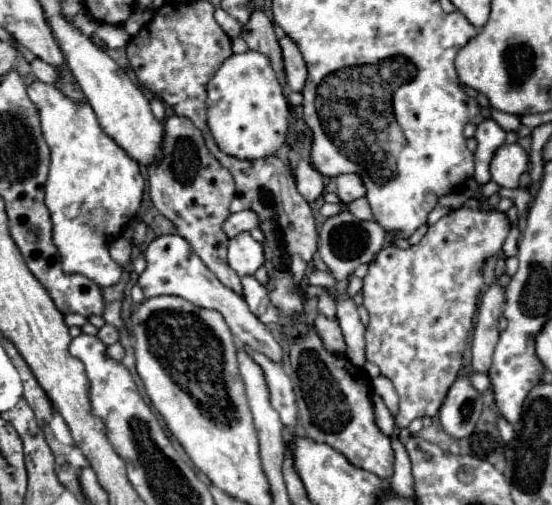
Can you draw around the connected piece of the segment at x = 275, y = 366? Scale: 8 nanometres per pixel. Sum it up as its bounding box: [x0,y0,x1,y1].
[242,346,296,426]

